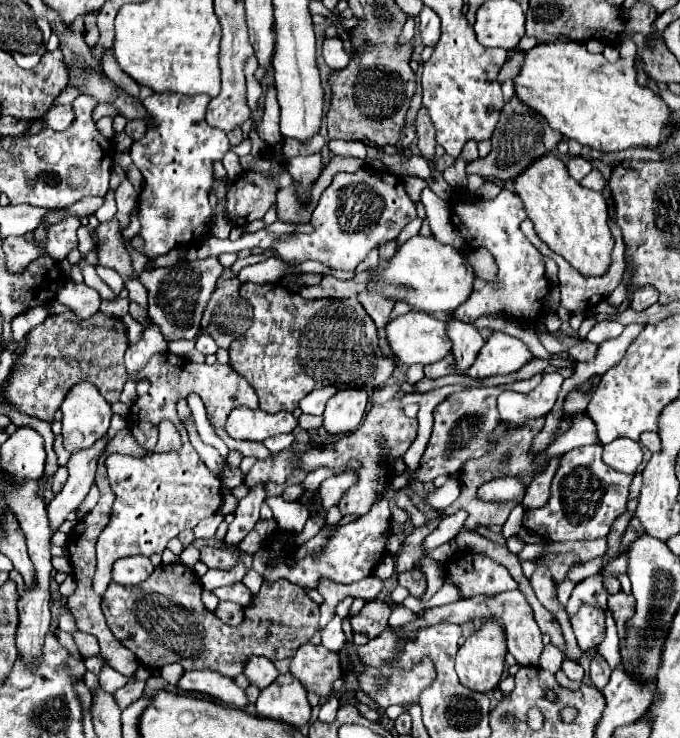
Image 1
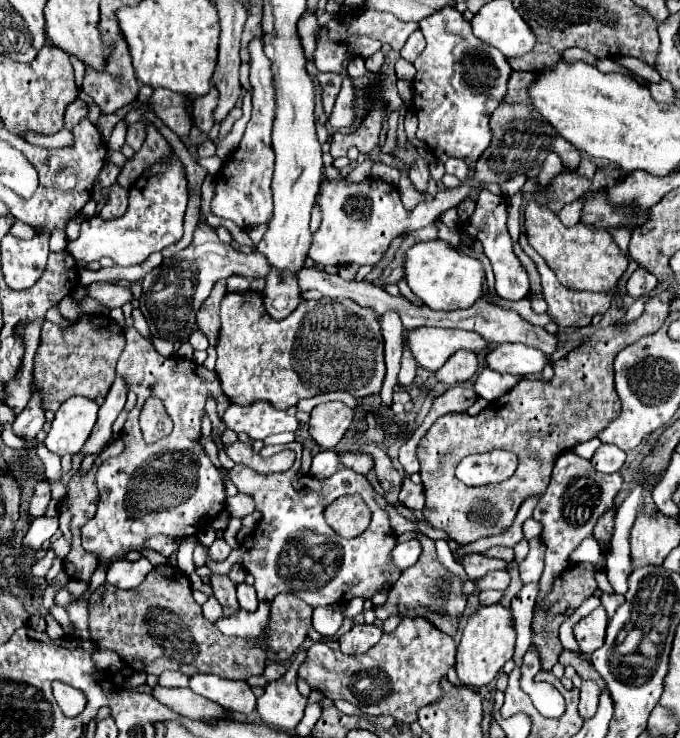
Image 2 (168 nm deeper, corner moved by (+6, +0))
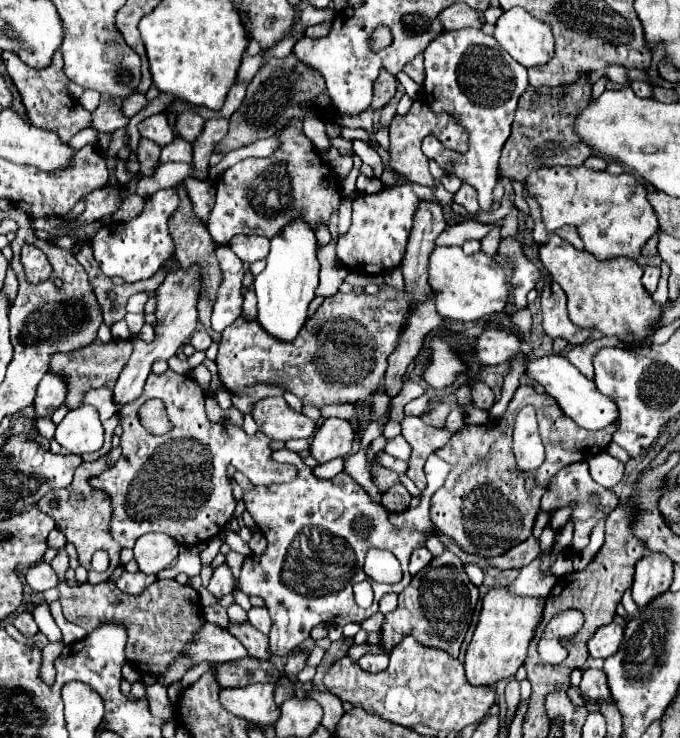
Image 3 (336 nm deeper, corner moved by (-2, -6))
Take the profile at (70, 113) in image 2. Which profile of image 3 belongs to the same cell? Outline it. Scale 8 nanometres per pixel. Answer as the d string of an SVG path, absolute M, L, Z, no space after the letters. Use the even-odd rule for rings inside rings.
M103 100L91 118L91 128L97 132L115 132L123 128L129 120L125 120L123 112L109 100Z

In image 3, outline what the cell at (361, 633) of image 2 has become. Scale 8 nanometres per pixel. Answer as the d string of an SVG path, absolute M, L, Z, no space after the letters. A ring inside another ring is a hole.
M385 652L381 654L365 654L359 658L359 666L367 672L381 672L381 668L385 668L389 664L389 656Z

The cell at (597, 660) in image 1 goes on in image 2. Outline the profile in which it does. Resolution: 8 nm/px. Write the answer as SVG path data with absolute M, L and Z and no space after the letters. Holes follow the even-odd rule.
M583 682L581 684L581 700L579 700L579 716L583 720L589 720L595 716L597 704L599 704L599 688L595 682Z

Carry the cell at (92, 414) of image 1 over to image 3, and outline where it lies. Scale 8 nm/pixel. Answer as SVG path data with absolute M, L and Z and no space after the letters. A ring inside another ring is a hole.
M83 404L69 410L57 426L55 440L71 454L97 452L103 446L103 426L95 408Z

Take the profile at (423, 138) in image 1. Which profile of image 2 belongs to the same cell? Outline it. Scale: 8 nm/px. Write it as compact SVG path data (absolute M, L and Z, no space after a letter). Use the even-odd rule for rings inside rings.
M419 158L419 160L411 166L411 170L409 170L409 178L411 178L411 182L413 182L413 186L415 186L417 192L421 192L421 194L427 192L429 166L427 166L427 162L425 162L423 158Z

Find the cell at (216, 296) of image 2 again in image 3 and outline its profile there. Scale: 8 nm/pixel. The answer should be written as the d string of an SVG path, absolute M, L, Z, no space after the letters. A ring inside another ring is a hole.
M181 184L177 186L179 188L179 196L181 196L181 208L179 212L175 212L175 216L171 216L171 234L173 234L173 240L177 244L177 250L175 250L175 256L179 260L179 266L191 266L193 262L197 262L201 268L203 268L203 292L201 292L201 300L199 300L199 320L205 328L211 328L211 310L213 310L213 304L217 300L217 290L223 282L223 274L221 274L221 268L215 260L215 254L213 252L213 242L211 242L211 234L207 232L207 228L203 224L199 224L197 216L193 216L193 208L191 208L191 202L187 200L187 194L183 192Z

